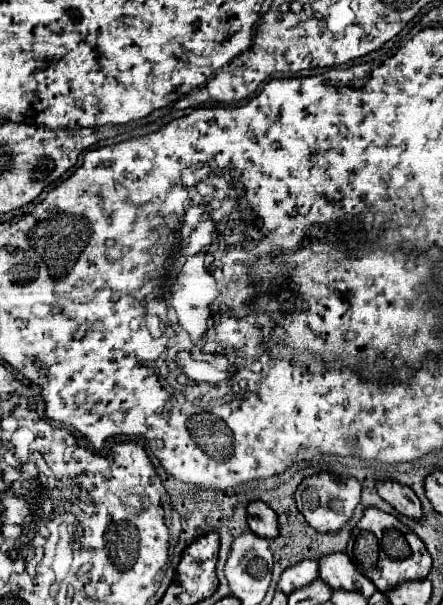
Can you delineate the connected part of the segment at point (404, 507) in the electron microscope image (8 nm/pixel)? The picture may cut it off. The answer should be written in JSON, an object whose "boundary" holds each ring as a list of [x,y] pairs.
{"boundary":[[[380,482],[378,484],[378,494],[388,504],[392,504],[400,514],[404,514],[412,520],[422,520],[424,518],[420,500],[408,486],[402,486],[402,484],[396,484],[396,482],[386,482],[386,484]]]}

